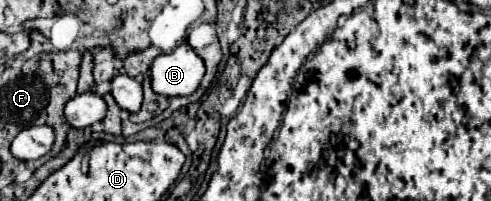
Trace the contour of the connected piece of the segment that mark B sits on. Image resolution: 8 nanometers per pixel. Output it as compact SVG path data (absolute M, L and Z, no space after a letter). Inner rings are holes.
M183 42L169 54L159 54L151 66L153 92L163 96L189 96L205 74L203 60Z

